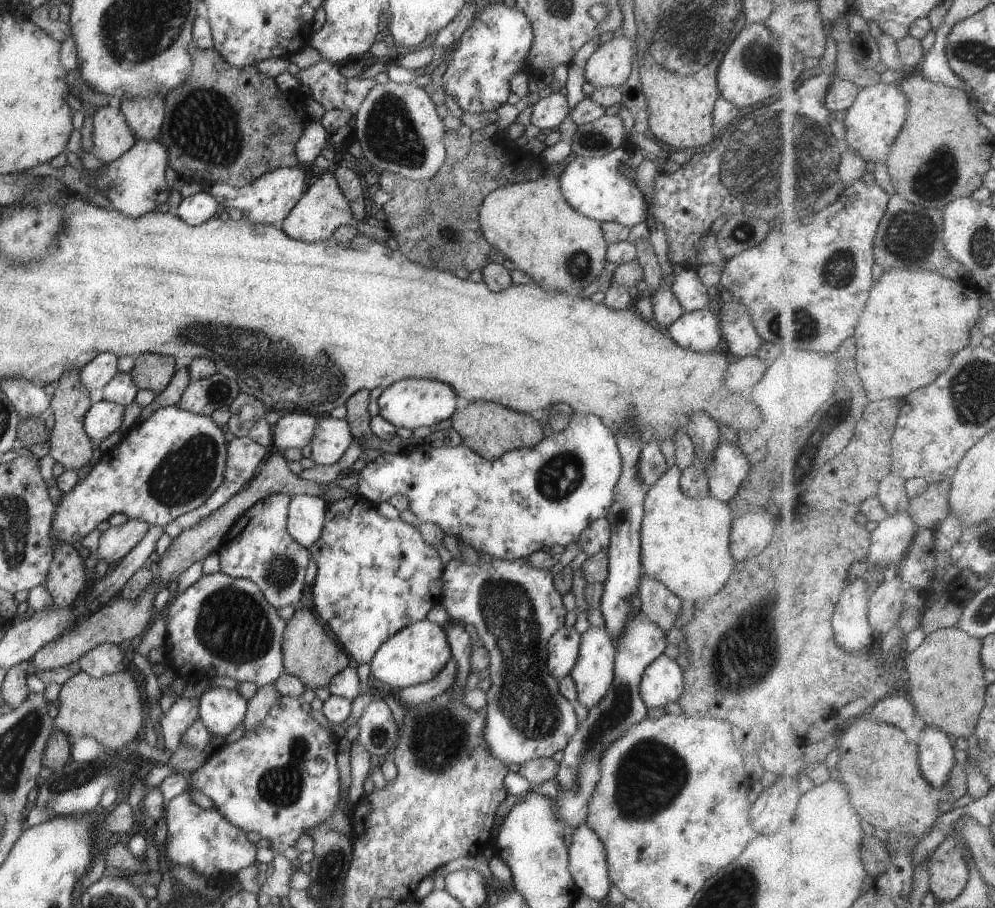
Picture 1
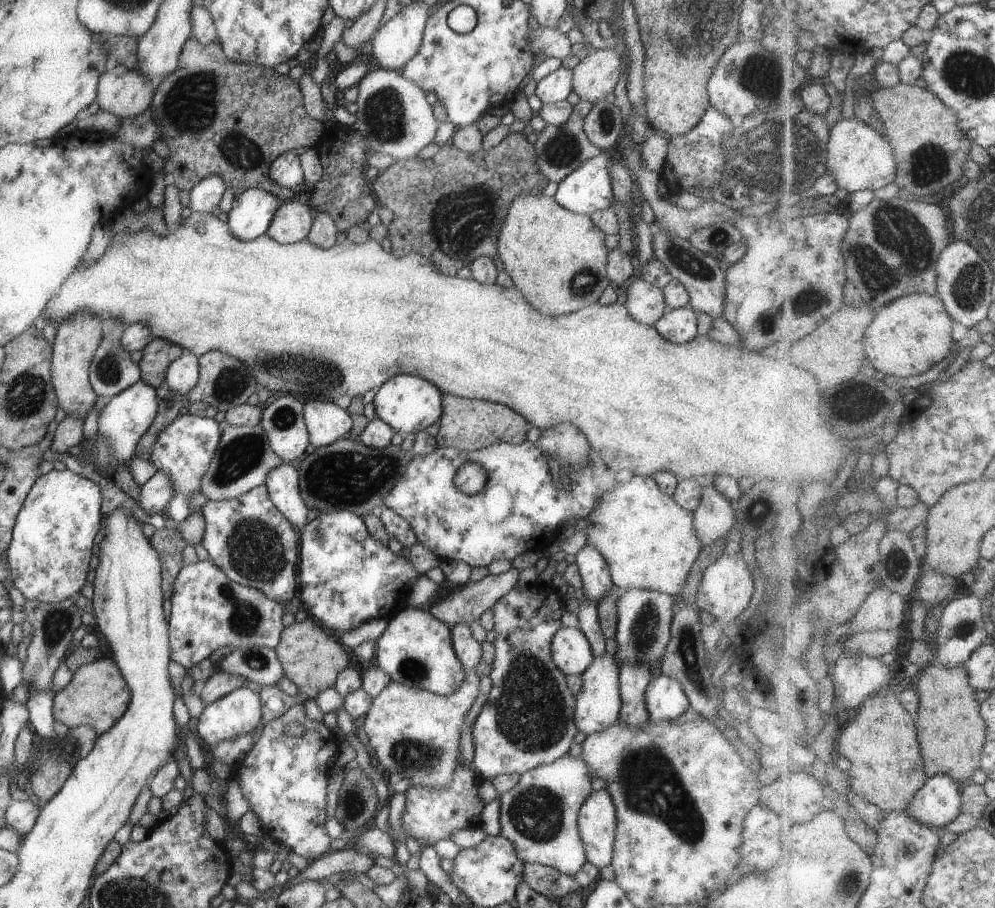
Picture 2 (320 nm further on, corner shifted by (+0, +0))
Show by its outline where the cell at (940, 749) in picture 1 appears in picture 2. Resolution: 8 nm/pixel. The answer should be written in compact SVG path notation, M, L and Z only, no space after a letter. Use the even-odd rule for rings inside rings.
M935 775L917 792L904 812L928 827L947 828L961 814L961 787L949 775Z

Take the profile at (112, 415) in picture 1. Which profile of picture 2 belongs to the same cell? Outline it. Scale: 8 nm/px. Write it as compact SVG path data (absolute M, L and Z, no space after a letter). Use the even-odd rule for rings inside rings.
M139 379L135 384L113 395L108 401L99 412L97 432L106 438L110 453L120 464L127 464L134 454L135 443L155 418L159 398L151 385Z

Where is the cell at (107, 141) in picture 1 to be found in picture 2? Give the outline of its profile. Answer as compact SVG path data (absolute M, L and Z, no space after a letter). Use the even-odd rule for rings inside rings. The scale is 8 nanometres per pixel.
M115 65L98 78L96 98L99 108L117 118L133 118L151 108L156 83L139 71Z

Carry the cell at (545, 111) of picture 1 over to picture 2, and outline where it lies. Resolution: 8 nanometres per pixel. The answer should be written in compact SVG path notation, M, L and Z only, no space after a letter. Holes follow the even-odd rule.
M555 68L536 82L534 94L542 104L559 102L572 90L572 70Z

